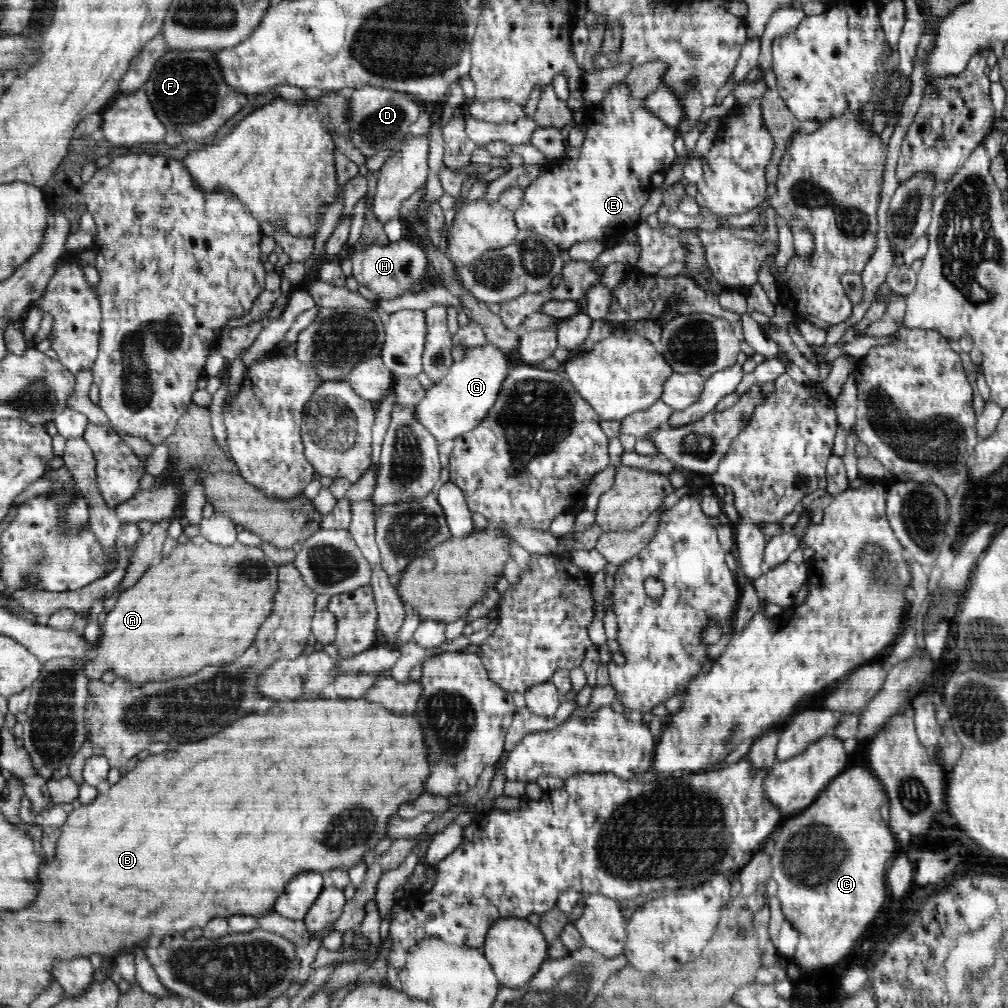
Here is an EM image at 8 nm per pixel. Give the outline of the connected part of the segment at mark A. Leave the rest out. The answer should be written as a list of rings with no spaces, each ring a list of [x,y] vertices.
[[[202,534],[189,538],[187,543],[179,543],[165,559],[156,565],[149,566],[128,590],[120,593],[116,606],[113,606],[114,608],[107,613],[106,622],[101,626],[101,635],[96,644],[98,656],[89,663],[85,663],[83,668],[85,675],[88,679],[98,680],[104,673],[113,672],[130,684],[144,684],[144,682],[154,682],[154,680],[167,681],[170,678],[178,678],[178,676],[190,676],[190,674],[196,674],[198,670],[202,670],[204,666],[220,667],[231,664],[234,658],[239,658],[242,652],[246,652],[246,648],[254,640],[254,634],[256,634],[254,630],[264,622],[264,618],[272,610],[272,600],[274,600],[274,594],[278,592],[277,568],[278,566],[272,559],[265,556],[260,546],[242,546],[242,543],[236,541],[236,544],[232,544],[232,548],[220,548],[220,544],[210,543]]]

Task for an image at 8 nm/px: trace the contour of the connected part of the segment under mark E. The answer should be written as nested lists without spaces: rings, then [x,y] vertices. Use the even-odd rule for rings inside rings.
[[[626,81],[614,84],[606,91],[601,102],[592,108],[586,107],[584,114],[586,116],[582,124],[586,125],[586,138],[579,148],[578,159],[555,161],[548,174],[538,176],[535,182],[524,189],[523,202],[513,214],[520,230],[545,236],[562,251],[569,251],[574,244],[586,240],[616,240],[620,234],[628,231],[631,224],[640,221],[640,208],[648,202],[654,188],[651,176],[666,172],[677,158],[674,150],[674,142],[678,136],[676,130],[655,116],[644,105],[644,99],[630,95]],[[554,216],[562,216],[562,230],[556,226]]]

